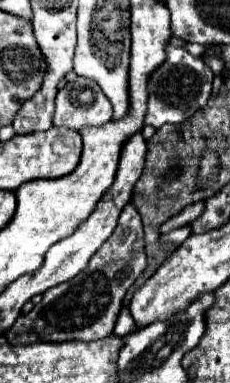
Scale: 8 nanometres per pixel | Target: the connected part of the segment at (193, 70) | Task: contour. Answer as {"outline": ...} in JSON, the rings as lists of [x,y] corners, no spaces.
{"outline":[[[168,45],[164,63],[148,77],[148,111],[144,123],[156,129],[166,123],[184,123],[196,111],[206,107],[206,101],[212,91],[212,81],[214,73],[200,57],[192,57],[182,47]]]}

